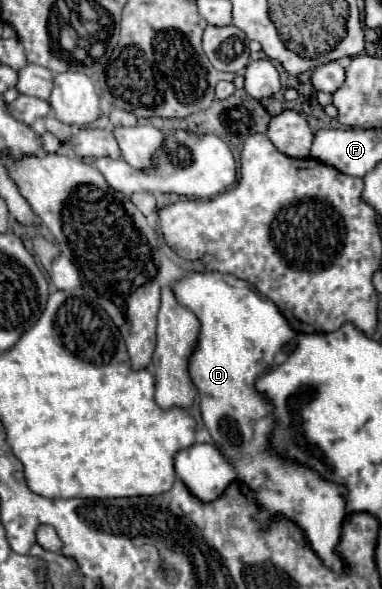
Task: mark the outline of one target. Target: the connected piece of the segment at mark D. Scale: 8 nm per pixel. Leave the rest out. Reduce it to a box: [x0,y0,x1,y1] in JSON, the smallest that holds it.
[173,271,347,573]

